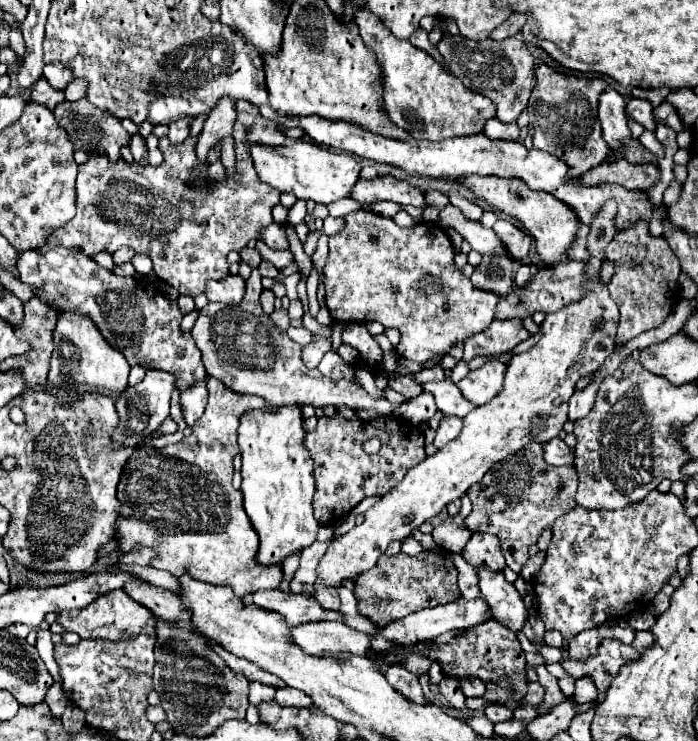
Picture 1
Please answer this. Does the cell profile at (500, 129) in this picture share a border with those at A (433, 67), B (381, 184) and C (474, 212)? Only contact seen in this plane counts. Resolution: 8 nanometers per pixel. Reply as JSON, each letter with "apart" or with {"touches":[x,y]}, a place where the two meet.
{"A":{"touches":[485,122]},"B":"apart","C":"apart"}

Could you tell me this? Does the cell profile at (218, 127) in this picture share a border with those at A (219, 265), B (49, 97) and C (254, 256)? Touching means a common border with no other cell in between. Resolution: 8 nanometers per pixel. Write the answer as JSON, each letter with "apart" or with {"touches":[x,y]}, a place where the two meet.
{"A":{"touches":[196,153]},"B":"apart","C":"apart"}

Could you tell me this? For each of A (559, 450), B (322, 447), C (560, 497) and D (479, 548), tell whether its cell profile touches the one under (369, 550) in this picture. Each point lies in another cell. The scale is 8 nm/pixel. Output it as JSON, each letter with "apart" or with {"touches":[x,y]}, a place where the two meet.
{"A":{"touches":[550,440]},"B":{"touches":[404,475]},"C":{"touches":[501,460]},"D":"apart"}

